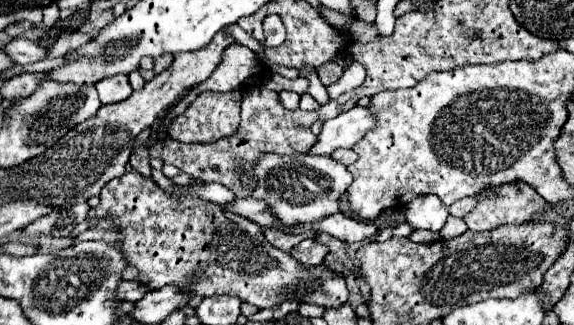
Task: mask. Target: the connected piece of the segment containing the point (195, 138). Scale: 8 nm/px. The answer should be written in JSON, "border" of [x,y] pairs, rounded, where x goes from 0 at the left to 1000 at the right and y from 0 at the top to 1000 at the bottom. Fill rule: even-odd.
{"border":[[[348,283],[331,332],[296,382],[296,425],[331,443],[366,443],[390,418],[404,418],[418,388],[422,283]]]}

